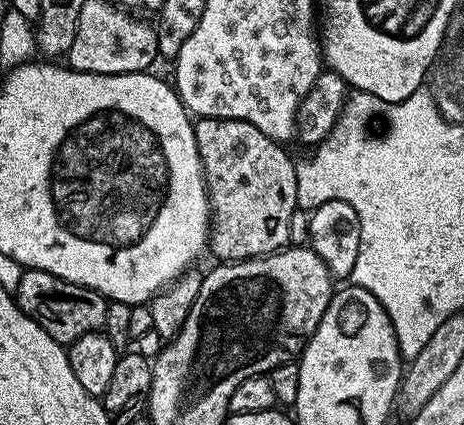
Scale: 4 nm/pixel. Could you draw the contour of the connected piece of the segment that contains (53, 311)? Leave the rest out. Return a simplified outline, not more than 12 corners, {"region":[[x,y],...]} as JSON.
{"region":[[23,269],[20,309],[63,344],[106,325],[107,298]]}

